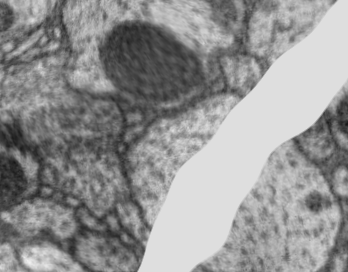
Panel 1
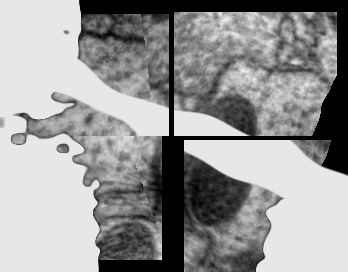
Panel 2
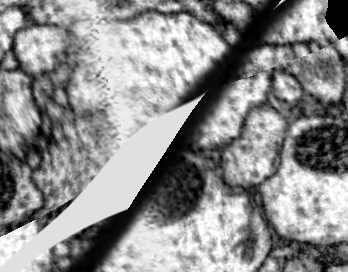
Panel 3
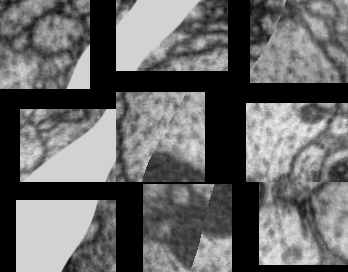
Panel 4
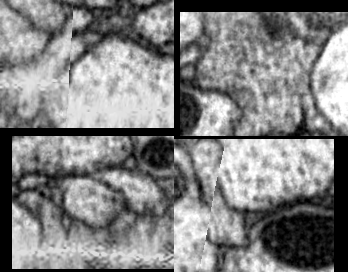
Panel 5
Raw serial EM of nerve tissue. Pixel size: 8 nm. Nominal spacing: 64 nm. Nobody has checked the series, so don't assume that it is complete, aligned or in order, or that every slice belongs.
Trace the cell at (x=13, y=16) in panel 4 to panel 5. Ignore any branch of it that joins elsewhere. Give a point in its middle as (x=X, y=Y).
(x=143, y=197)

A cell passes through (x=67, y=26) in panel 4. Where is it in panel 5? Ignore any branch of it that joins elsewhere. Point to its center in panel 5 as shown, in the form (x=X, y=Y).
(x=84, y=198)

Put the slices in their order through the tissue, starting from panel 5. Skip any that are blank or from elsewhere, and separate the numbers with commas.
5, 2, 1, 3, 4

